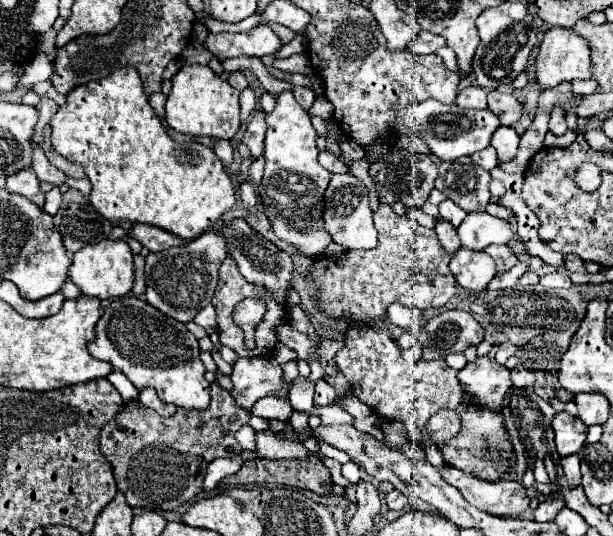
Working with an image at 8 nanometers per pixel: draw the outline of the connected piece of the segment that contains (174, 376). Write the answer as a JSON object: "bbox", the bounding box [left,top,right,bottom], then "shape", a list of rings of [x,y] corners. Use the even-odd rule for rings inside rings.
{"bbox":[88,295,210,409],"shape":[[[136,295],[112,299],[96,323],[96,337],[88,349],[96,359],[108,361],[114,369],[122,371],[136,389],[156,389],[164,403],[188,409],[206,409],[210,403],[210,383],[204,377],[206,369],[198,357],[196,337],[184,323],[160,313]]]}

